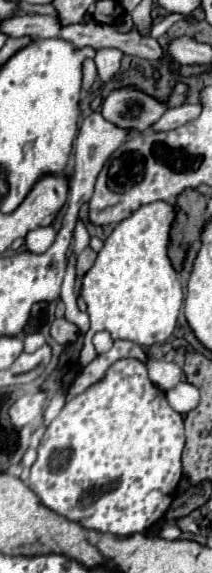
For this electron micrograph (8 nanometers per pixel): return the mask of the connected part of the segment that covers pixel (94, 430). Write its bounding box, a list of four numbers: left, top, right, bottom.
[27,360,183,536]

